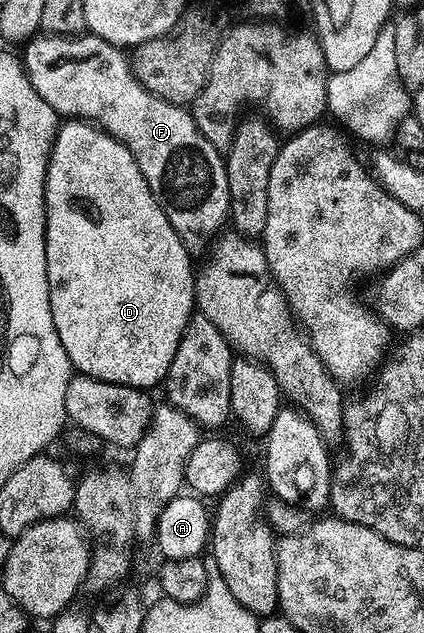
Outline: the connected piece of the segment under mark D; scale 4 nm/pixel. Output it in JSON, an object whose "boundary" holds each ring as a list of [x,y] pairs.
{"boundary":[[[77,117],[63,122],[54,134],[54,144],[50,147],[50,164],[46,166],[46,268],[48,269],[48,289],[52,307],[52,325],[60,337],[60,345],[64,345],[64,353],[68,353],[71,368],[77,374],[87,375],[105,383],[128,385],[139,389],[151,389],[165,380],[168,369],[172,365],[172,357],[176,357],[176,345],[180,345],[180,337],[188,325],[191,315],[195,314],[194,277],[195,268],[190,268],[190,255],[185,243],[172,229],[164,209],[156,201],[152,189],[148,189],[148,181],[144,181],[144,173],[140,173],[140,165],[136,165],[136,157],[128,153],[128,149],[120,141],[116,141],[107,131]]]}

